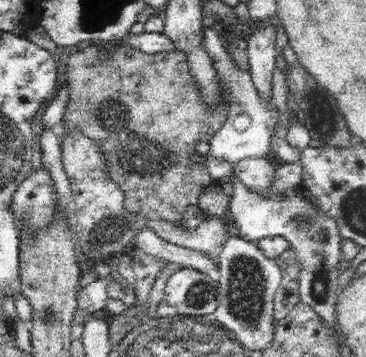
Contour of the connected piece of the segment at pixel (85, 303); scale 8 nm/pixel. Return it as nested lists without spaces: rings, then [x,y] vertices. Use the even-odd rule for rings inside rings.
[[[108,277],[97,279],[79,291],[78,306],[71,321],[71,323],[73,322],[73,324],[71,324],[73,328],[83,326],[86,318],[92,316],[94,312],[106,309],[108,300],[106,289],[109,282]]]

